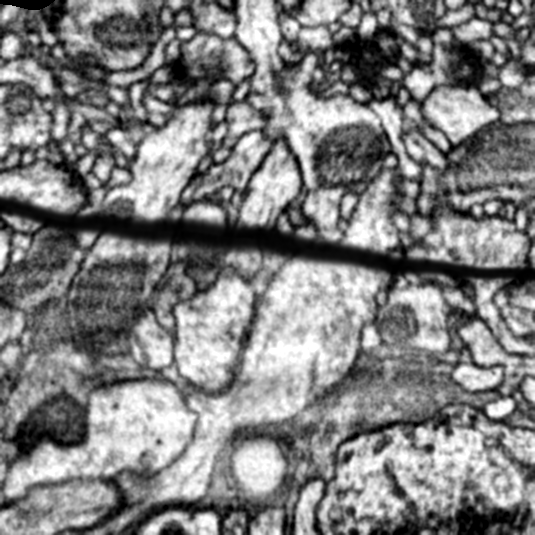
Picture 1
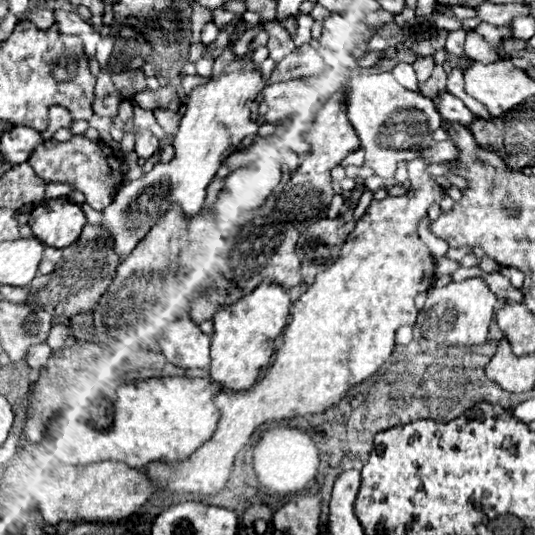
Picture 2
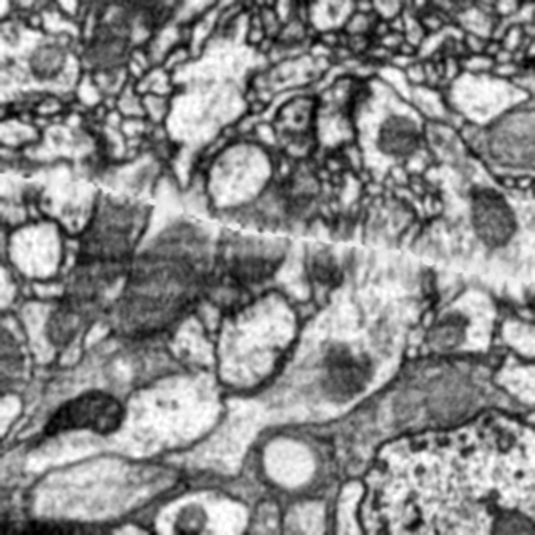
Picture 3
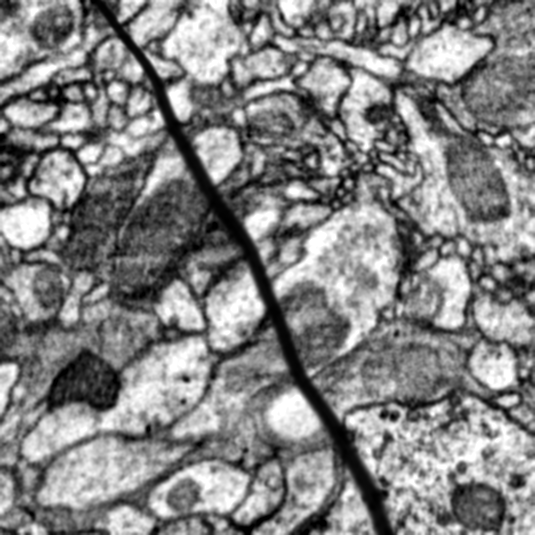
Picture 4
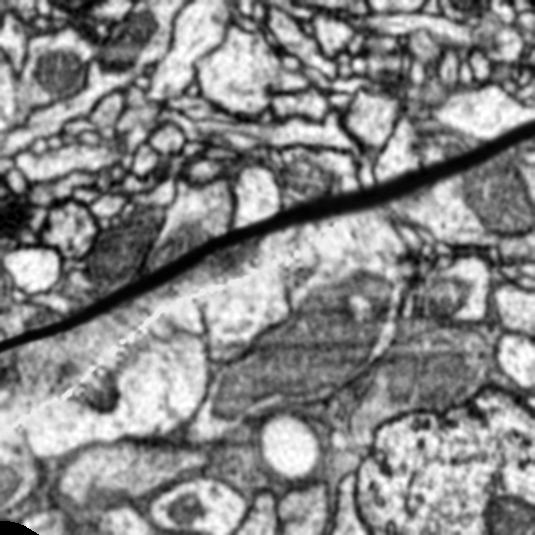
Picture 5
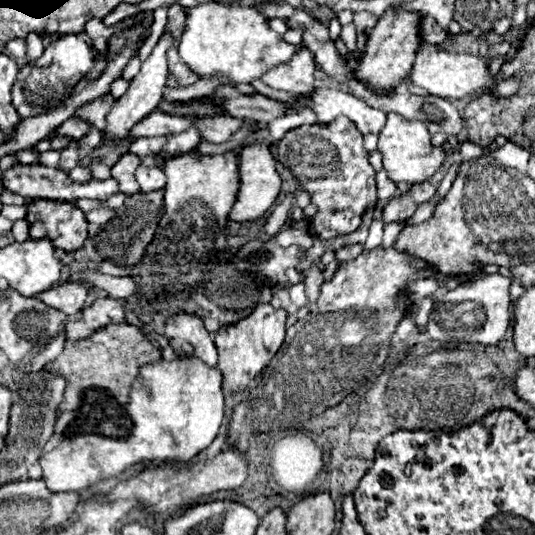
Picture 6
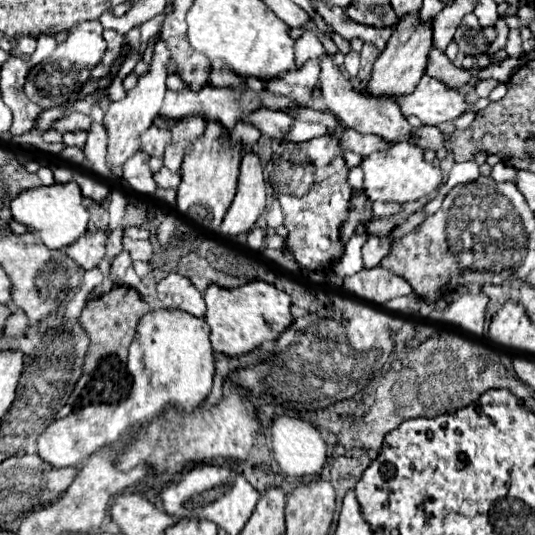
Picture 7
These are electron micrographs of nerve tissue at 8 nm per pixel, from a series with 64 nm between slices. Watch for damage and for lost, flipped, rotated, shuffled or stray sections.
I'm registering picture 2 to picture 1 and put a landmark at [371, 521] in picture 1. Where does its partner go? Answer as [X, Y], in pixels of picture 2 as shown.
[402, 512]

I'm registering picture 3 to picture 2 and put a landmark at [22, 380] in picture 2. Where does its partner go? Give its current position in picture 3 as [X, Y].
[42, 384]

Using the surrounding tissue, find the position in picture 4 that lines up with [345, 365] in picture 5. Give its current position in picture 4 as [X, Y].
[321, 352]

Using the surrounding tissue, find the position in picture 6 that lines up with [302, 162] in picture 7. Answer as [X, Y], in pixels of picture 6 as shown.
[323, 145]

